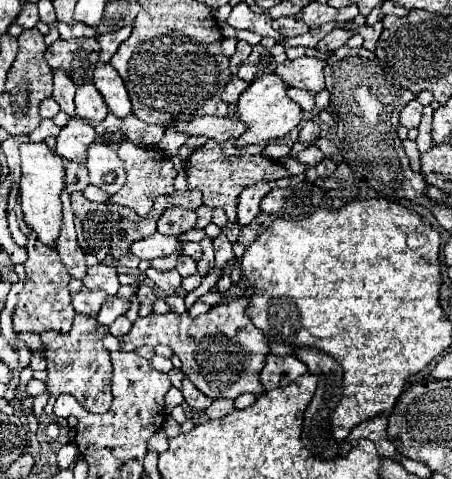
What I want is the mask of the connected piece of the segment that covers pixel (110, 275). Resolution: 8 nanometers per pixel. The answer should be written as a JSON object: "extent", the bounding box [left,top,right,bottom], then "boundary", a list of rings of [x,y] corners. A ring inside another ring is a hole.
{"extent":[83,263,119,295],"boundary":[[[103,263],[93,265],[87,269],[87,277],[83,279],[85,287],[89,289],[101,289],[107,295],[115,295],[119,289],[119,281],[117,281],[117,269],[115,267],[107,267]]]}

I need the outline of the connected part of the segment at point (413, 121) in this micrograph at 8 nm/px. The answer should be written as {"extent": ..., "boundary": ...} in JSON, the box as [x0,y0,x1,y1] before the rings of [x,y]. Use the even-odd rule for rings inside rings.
{"extent":[399,101,423,129],"boundary":[[[419,101],[407,103],[407,105],[401,109],[401,113],[399,113],[399,123],[405,125],[407,129],[417,127],[419,121],[421,121],[421,111],[423,111],[423,105],[421,105]]]}

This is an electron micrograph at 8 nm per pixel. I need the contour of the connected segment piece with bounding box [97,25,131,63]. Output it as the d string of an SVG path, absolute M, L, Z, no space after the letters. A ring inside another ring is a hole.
M129 25L129 27L123 27L123 29L121 29L121 31L117 31L117 33L99 35L99 37L97 37L97 41L99 41L99 45L101 45L101 53L99 53L101 63L109 63L109 61L111 61L111 57L117 53L119 45L121 45L129 35L131 35L131 25Z

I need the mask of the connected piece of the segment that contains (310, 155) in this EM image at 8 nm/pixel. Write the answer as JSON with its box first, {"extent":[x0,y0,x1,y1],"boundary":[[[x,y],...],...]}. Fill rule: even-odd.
{"extent":[297,145,325,165],"boundary":[[[313,145],[307,147],[305,151],[301,151],[301,153],[297,155],[297,159],[299,159],[301,163],[305,163],[305,165],[315,165],[321,157],[325,157],[325,155],[323,155],[317,147],[313,147]]]}

